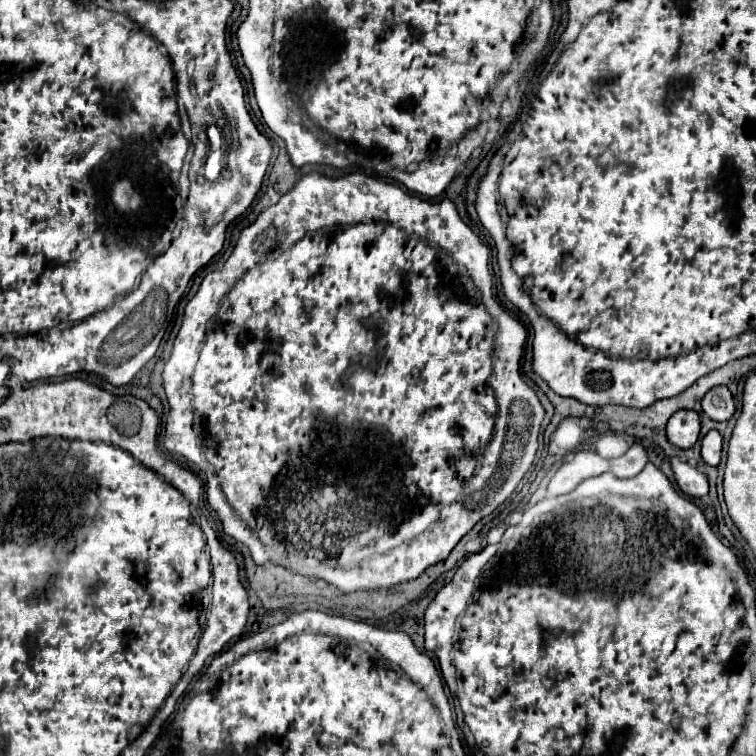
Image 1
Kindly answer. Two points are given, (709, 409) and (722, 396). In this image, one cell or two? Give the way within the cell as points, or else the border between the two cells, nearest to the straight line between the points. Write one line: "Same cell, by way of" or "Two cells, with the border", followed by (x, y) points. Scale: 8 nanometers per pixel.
Same cell, by way of (707, 400)

